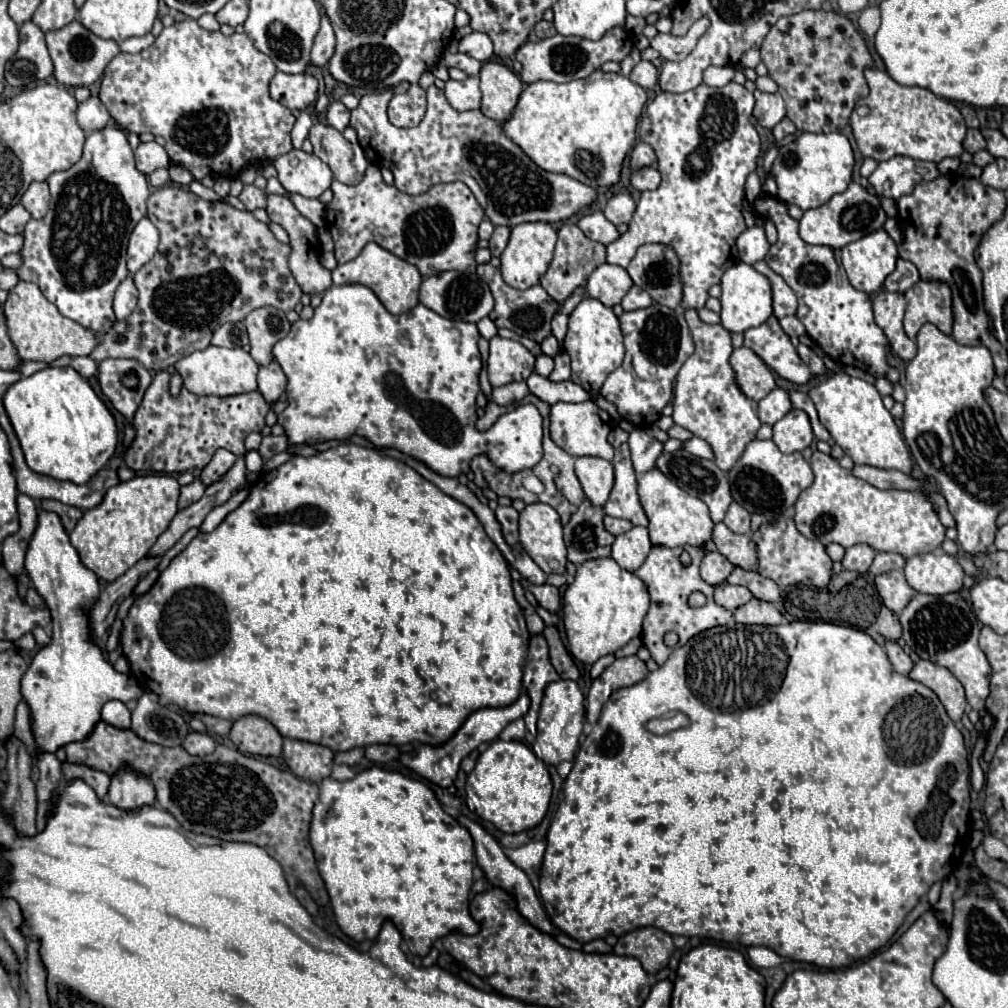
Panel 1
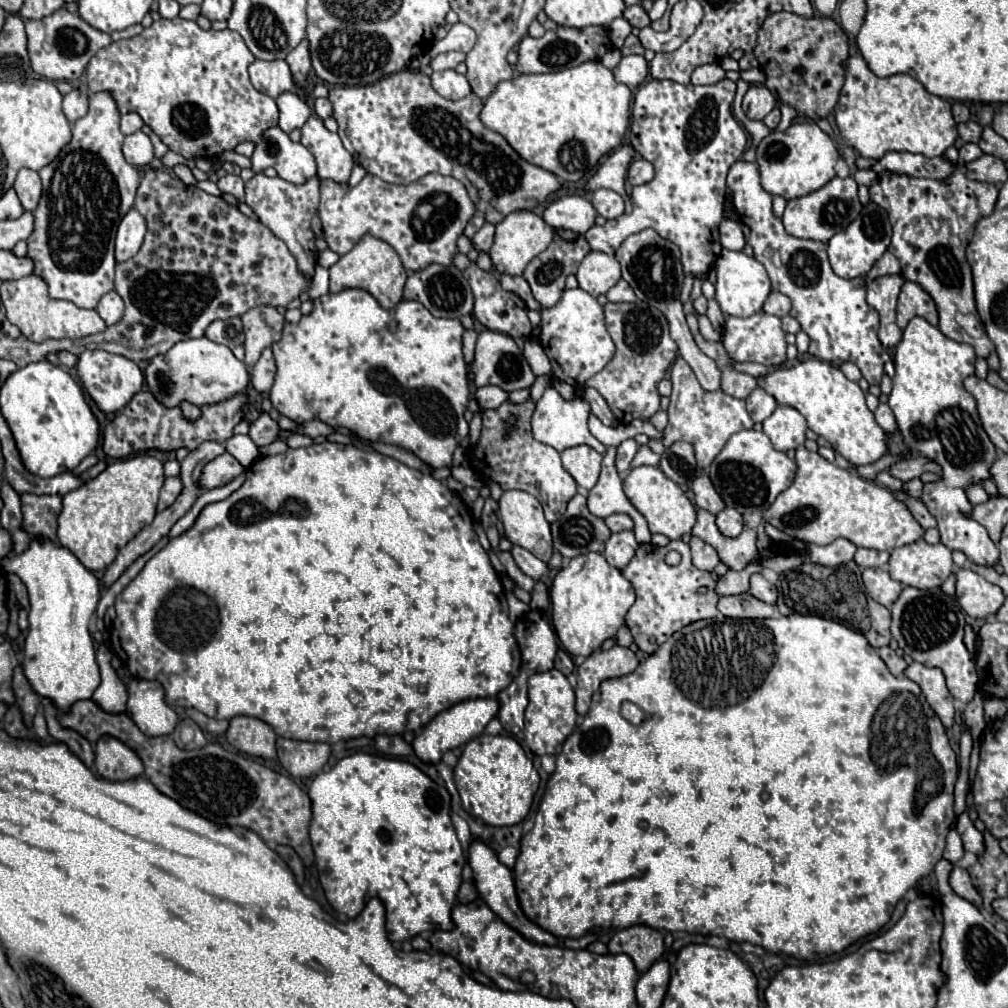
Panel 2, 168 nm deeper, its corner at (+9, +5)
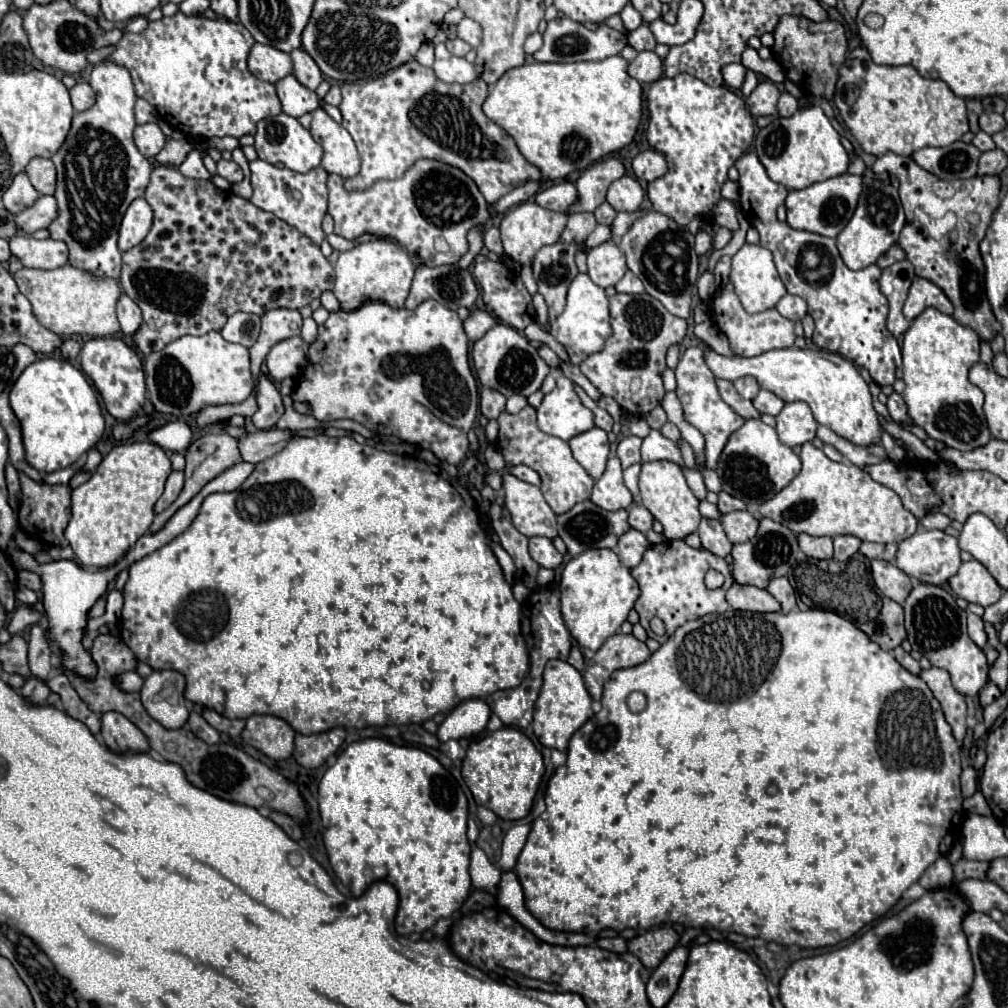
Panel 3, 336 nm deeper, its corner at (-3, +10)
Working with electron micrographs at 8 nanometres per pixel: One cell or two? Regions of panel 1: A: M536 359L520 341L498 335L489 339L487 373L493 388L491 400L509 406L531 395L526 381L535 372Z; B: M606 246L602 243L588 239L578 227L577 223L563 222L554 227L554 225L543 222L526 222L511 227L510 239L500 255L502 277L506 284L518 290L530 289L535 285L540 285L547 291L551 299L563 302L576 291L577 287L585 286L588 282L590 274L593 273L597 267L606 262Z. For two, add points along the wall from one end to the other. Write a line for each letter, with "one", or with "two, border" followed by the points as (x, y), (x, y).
A: two, border (525, 381), (507, 382), (493, 388)
B: two, border (556, 227), (556, 242), (552, 258), (546, 270), (539, 278), (539, 284)

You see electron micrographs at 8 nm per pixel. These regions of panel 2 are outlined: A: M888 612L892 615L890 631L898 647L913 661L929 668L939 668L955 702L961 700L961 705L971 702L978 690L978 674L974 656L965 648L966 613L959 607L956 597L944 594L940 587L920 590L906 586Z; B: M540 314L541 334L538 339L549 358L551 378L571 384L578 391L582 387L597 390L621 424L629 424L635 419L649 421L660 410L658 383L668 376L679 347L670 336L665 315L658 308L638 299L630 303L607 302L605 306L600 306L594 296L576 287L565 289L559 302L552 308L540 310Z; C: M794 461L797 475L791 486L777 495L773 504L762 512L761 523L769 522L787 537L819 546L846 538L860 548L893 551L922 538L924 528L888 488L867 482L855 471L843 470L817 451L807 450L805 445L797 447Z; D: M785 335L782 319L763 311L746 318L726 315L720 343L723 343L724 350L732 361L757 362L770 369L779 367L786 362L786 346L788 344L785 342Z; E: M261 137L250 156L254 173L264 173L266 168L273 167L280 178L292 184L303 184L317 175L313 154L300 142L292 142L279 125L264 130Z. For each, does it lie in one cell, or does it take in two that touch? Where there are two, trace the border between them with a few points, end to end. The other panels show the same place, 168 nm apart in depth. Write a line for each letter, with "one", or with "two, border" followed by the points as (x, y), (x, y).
A: one
B: two, border (602, 306), (604, 324), (614, 344), (614, 351), (603, 367), (590, 377), (584, 386)
C: one
D: one
E: one

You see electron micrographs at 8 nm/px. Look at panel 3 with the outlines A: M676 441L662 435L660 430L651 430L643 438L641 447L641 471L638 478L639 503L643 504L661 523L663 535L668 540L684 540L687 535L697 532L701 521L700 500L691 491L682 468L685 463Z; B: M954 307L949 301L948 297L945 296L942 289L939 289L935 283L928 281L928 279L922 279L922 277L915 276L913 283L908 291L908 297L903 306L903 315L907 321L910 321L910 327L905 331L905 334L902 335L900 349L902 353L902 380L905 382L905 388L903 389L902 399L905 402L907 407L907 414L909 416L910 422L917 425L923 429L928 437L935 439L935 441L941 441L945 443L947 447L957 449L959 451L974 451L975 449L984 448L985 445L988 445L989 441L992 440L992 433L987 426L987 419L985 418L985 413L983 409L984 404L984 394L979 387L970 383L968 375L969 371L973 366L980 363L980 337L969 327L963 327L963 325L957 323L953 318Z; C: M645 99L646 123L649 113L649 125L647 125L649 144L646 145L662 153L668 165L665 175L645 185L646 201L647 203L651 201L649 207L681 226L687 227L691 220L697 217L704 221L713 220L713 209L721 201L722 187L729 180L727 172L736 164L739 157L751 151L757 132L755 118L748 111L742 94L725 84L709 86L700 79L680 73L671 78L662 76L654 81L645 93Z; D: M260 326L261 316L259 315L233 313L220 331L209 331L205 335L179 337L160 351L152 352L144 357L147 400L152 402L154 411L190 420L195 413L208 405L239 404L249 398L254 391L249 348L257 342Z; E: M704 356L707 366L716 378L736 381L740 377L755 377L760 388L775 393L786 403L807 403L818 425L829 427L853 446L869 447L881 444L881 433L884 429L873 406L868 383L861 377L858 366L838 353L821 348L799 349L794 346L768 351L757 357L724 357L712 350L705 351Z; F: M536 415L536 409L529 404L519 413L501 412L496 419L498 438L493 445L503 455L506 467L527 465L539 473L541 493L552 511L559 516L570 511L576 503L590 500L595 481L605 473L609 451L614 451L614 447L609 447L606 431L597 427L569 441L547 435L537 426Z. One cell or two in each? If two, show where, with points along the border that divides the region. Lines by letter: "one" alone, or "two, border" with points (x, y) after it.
A: two, border (642, 462), (670, 460), (681, 468)
B: two, border (951, 315), (940, 312), (933, 306), (929, 306), (911, 323)
C: one
D: two, border (220, 331), (220, 334), (226, 340), (242, 344), (248, 348)
E: one
F: two, border (568, 441), (572, 457), (594, 481)

